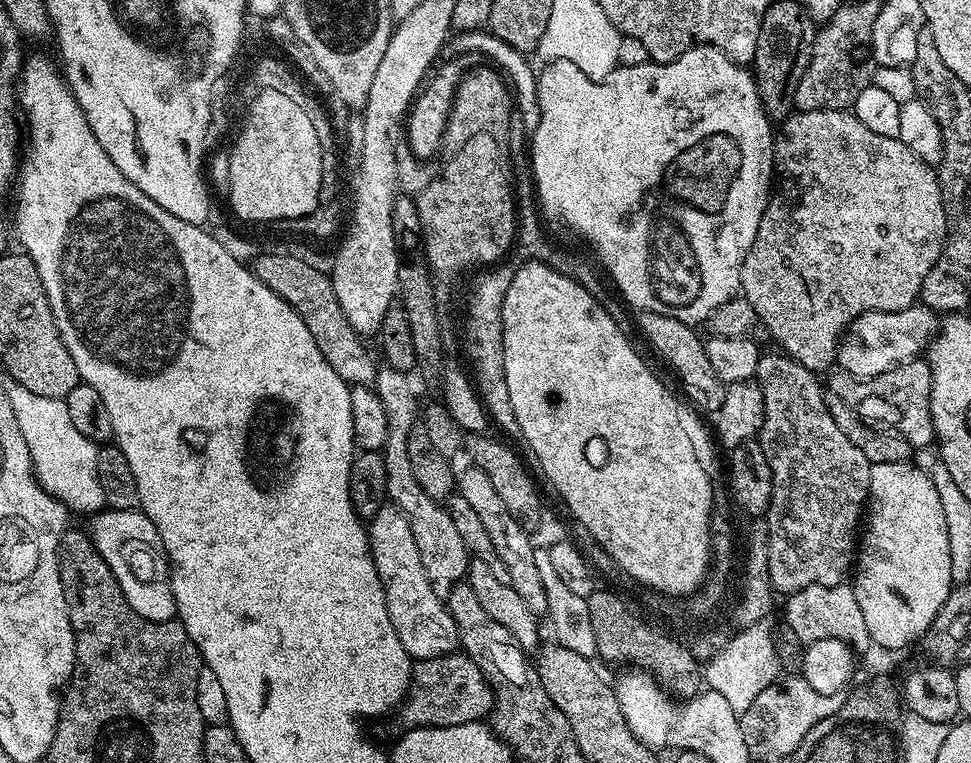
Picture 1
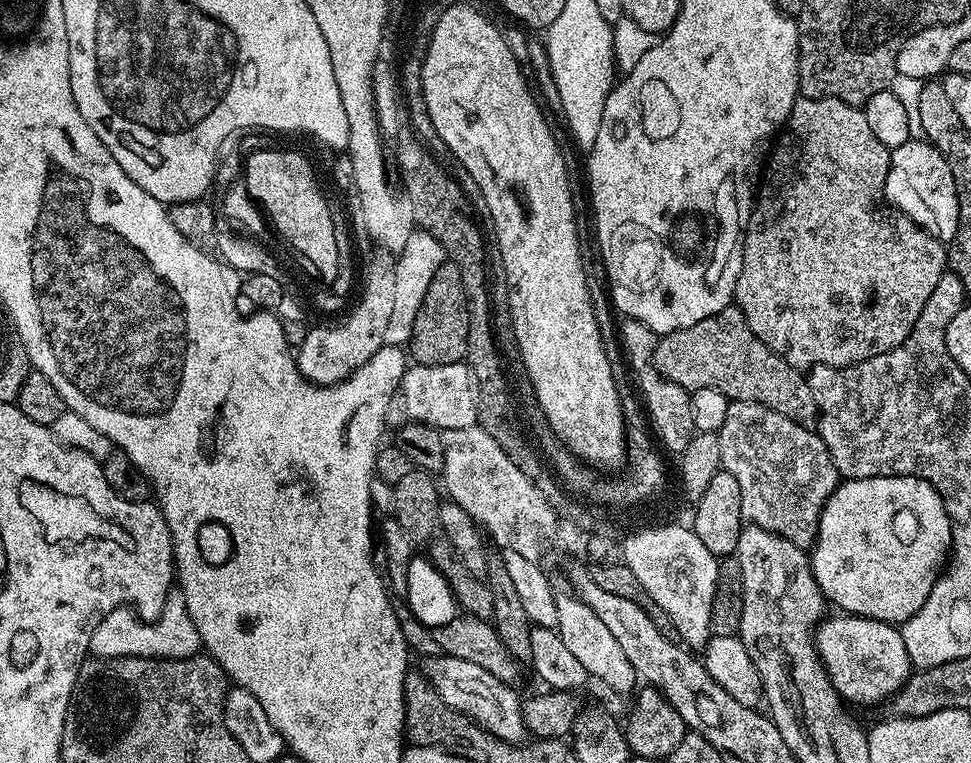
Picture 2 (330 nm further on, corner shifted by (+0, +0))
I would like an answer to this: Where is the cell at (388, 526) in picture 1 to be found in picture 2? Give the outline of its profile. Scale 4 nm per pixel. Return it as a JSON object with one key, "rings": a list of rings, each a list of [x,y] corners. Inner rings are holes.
{"rings":[[[443,654],[430,656],[423,661],[423,664],[422,675],[431,682],[442,702],[446,702],[446,706],[470,717],[478,726],[482,726],[487,732],[506,742],[525,743],[524,710],[521,697],[516,697],[515,687],[504,684],[473,662],[456,660],[452,656]]]}

